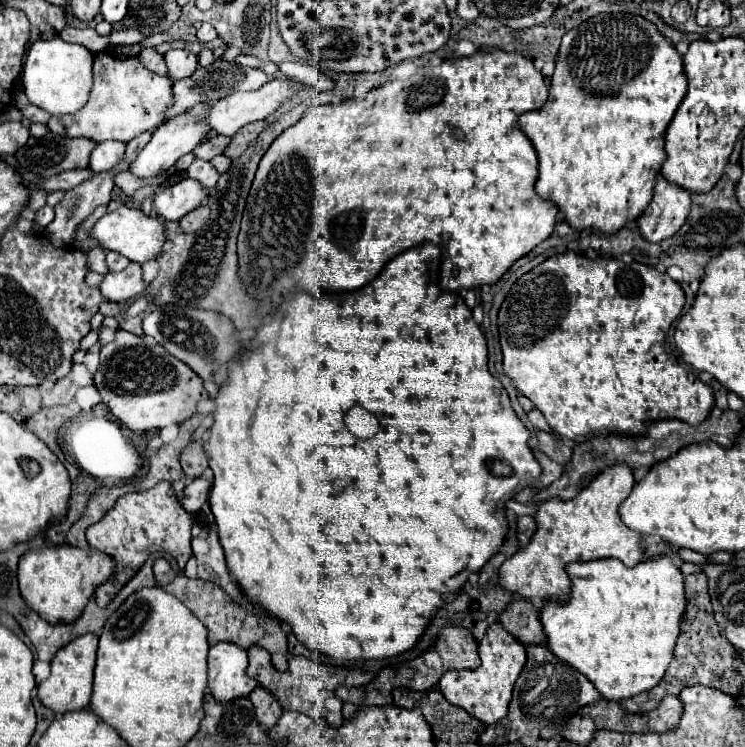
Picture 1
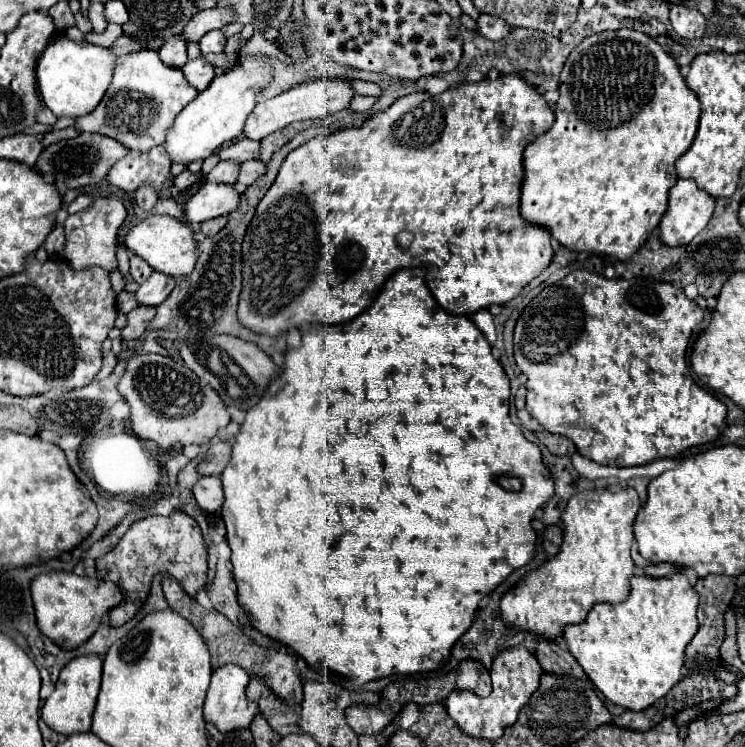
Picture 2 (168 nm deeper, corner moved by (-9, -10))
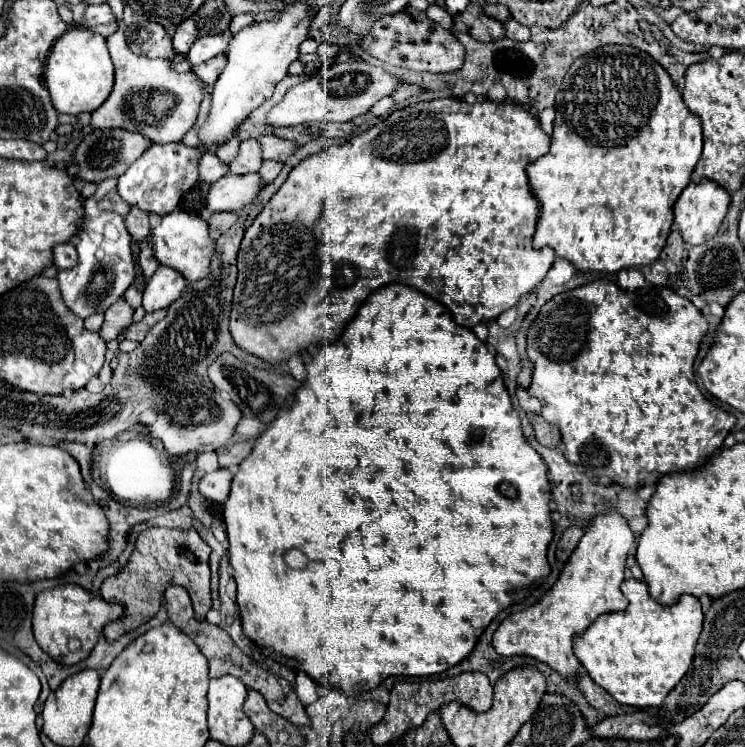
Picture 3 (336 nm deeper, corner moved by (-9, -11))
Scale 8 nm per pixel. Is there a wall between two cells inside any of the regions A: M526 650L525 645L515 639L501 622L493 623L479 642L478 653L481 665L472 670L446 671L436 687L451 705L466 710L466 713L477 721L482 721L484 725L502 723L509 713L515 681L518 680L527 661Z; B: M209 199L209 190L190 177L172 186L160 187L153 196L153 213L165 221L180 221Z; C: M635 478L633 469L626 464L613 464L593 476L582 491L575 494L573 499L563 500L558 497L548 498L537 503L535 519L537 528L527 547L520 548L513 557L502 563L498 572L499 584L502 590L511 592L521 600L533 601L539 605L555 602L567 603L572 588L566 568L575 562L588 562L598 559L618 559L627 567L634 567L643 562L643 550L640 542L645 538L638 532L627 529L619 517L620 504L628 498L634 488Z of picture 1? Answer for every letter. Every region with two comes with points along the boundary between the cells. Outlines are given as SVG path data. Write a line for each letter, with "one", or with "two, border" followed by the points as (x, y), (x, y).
A: one
B: one
C: one

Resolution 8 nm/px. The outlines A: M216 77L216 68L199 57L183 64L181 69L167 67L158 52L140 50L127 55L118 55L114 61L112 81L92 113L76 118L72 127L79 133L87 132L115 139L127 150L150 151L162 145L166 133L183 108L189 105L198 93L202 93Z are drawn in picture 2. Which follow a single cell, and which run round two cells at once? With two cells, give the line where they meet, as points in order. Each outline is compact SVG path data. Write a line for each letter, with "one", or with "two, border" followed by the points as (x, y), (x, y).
A: two, border (180, 69), (183, 77), (198, 92)

